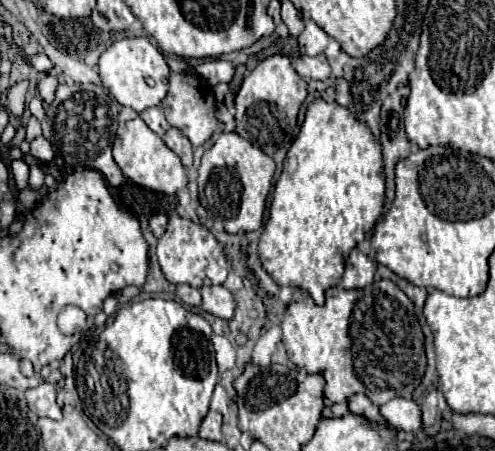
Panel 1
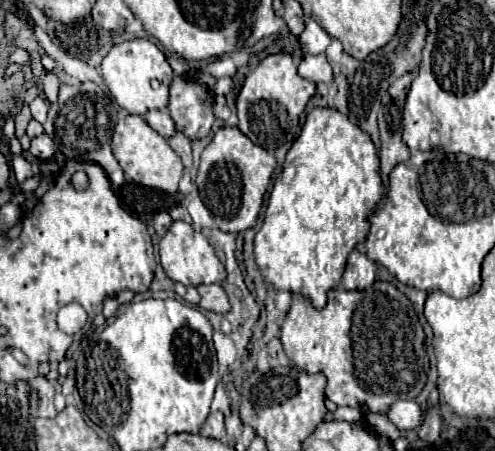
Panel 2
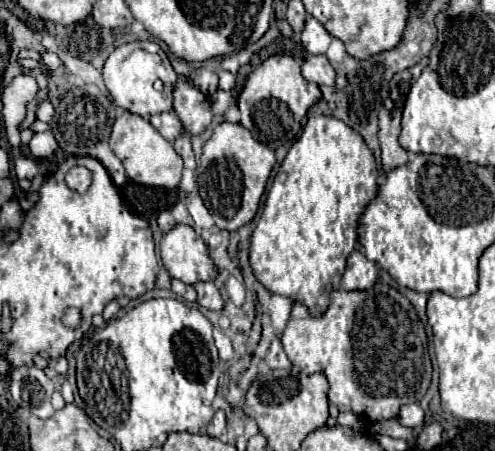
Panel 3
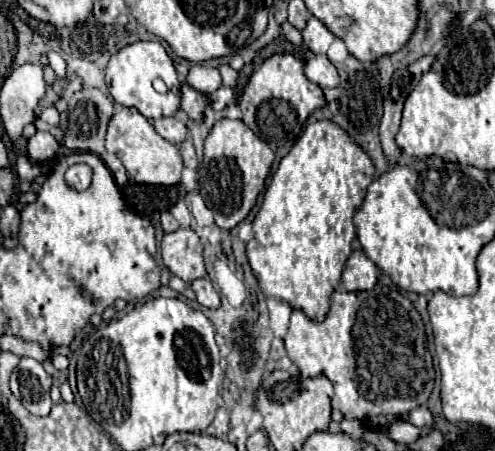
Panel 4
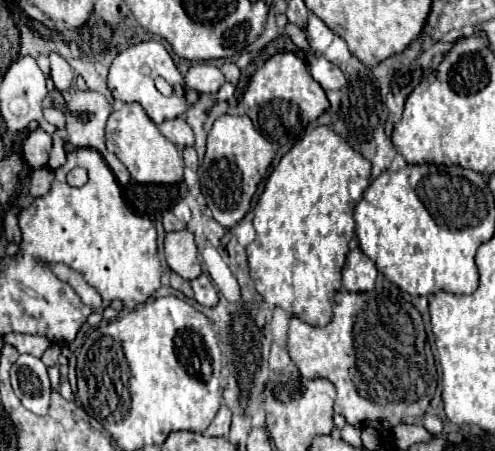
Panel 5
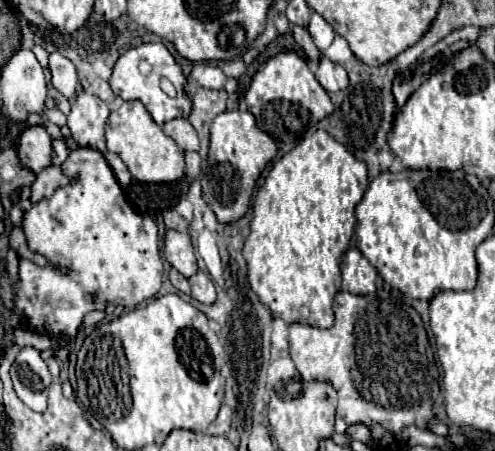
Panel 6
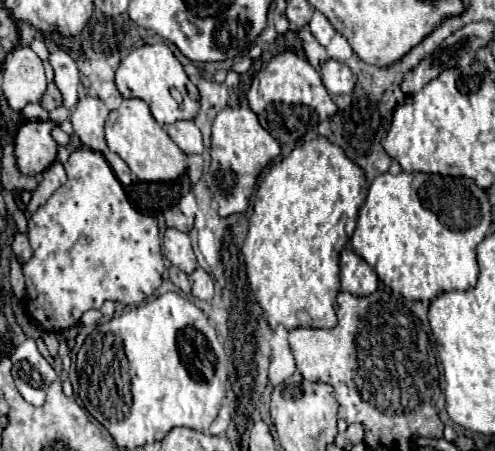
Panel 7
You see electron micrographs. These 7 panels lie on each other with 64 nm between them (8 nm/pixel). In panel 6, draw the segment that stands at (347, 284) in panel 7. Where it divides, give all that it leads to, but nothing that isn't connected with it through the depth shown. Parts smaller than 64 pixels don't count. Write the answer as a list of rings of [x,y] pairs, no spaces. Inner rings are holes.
[[[350,248],[342,258],[341,290],[350,294],[372,294],[376,290],[376,268],[362,256],[358,248]]]

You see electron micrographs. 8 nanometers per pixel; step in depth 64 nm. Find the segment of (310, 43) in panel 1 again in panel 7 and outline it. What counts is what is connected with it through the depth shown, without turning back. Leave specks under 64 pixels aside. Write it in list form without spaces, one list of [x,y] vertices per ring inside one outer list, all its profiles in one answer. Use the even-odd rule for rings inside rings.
[[[314,10],[314,14],[312,14],[310,32],[312,32],[312,36],[314,36],[322,46],[328,46],[330,40],[334,38],[334,34],[336,34],[336,30],[332,28],[332,24],[330,24],[330,22],[326,20],[326,16],[324,16],[322,12],[318,12],[318,10]]]

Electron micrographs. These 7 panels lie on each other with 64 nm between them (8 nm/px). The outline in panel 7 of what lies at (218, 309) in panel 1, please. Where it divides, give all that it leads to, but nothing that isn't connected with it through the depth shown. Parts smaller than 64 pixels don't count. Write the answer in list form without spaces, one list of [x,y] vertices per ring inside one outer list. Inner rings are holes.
[[[196,268],[188,278],[190,278],[190,284],[192,284],[192,296],[196,296],[200,300],[212,300],[214,280],[208,272],[204,272],[202,268]]]

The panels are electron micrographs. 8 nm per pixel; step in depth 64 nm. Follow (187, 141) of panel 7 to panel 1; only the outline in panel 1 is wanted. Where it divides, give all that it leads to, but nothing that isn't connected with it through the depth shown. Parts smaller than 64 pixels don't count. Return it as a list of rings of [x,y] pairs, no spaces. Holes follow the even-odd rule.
[[[148,108],[148,110],[140,112],[138,116],[140,116],[140,118],[146,122],[146,126],[148,126],[154,134],[158,134],[158,136],[164,136],[164,132],[170,128],[170,124],[166,122],[166,118],[164,118],[164,114],[162,114],[160,108]]]

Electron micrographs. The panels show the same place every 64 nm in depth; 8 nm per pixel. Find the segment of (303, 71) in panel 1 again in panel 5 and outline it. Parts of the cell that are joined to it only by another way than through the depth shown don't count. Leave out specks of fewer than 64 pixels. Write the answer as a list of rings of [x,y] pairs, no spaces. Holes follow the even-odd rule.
[[[316,56],[310,64],[308,64],[308,72],[310,76],[324,88],[324,90],[338,90],[346,84],[346,78],[342,74],[342,70],[332,64],[330,60],[326,60],[324,56]]]

